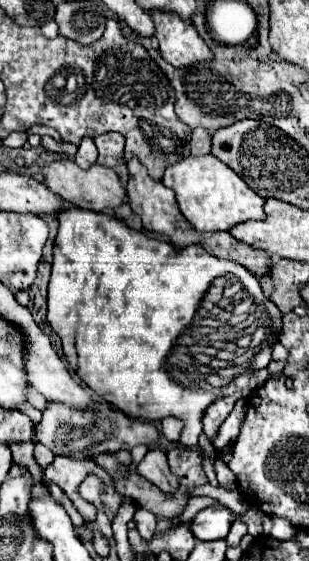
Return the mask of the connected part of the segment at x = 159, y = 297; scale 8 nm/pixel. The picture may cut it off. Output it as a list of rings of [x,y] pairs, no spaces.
[[[67,207],[65,211],[57,211],[59,217],[59,235],[55,239],[53,247],[53,269],[51,269],[51,281],[49,281],[49,313],[47,321],[53,327],[53,331],[61,337],[63,352],[67,361],[71,364],[71,357],[77,357],[77,363],[73,363],[75,373],[87,383],[89,389],[93,389],[97,395],[101,395],[107,403],[121,409],[125,415],[135,419],[163,419],[163,417],[177,417],[183,421],[185,429],[181,433],[181,443],[187,447],[193,447],[197,443],[197,437],[201,433],[201,417],[203,411],[223,395],[231,395],[233,391],[245,391],[251,393],[249,379],[255,375],[255,371],[263,369],[271,361],[271,347],[277,341],[277,335],[281,331],[281,313],[279,309],[263,295],[259,281],[239,263],[217,259],[209,255],[201,245],[189,245],[181,253],[173,249],[171,243],[159,241],[155,237],[149,237],[141,231],[129,229],[123,221],[109,217],[107,213],[93,213],[89,209],[81,207]]]

